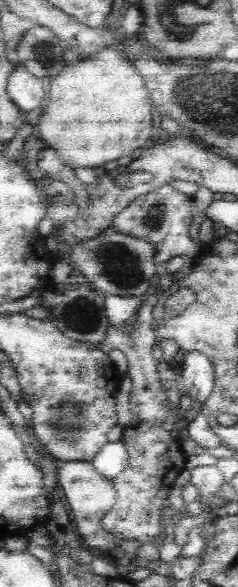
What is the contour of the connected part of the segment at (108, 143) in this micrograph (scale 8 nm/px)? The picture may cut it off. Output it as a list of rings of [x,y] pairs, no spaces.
[[[103,48],[101,52],[89,59],[71,61],[63,68],[60,75],[53,76],[46,85],[47,98],[37,126],[39,138],[47,148],[53,149],[69,168],[102,170],[107,162],[127,156],[136,148],[146,148],[151,144],[153,108],[151,108],[149,94],[145,90],[145,82],[132,66],[128,58],[118,50]]]

